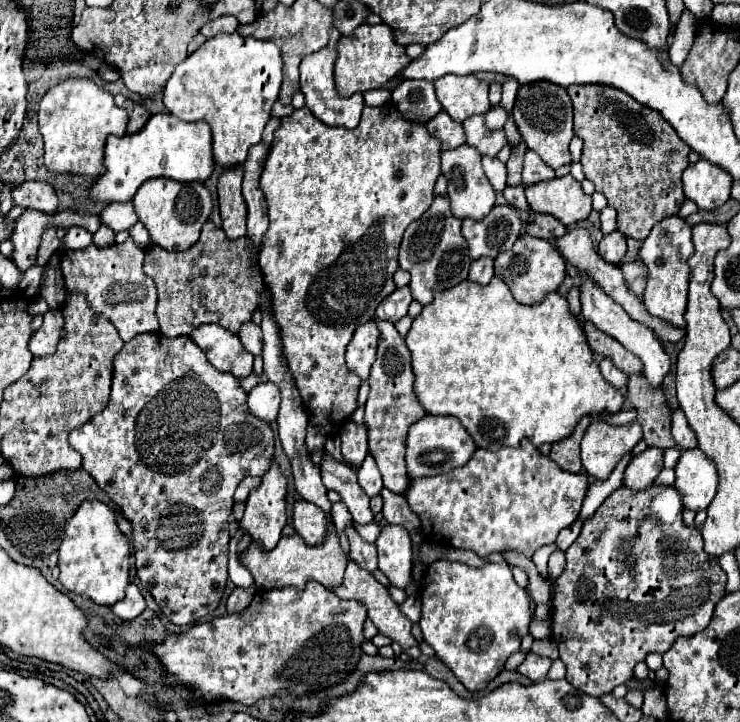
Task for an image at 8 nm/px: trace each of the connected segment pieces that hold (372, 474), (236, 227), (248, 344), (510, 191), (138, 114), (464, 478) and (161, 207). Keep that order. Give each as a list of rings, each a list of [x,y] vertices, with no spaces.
[[[371,454],[363,460],[357,476],[359,476],[359,484],[361,484],[361,488],[365,490],[367,496],[377,496],[381,492],[381,488],[383,488],[381,474],[379,474],[377,464],[373,462],[373,456]]]
[[[235,166],[225,170],[217,182],[223,230],[231,240],[243,238],[247,232],[247,222],[245,222],[247,206],[241,196],[241,180],[243,180],[243,168]]]
[[[245,322],[245,326],[241,326],[241,334],[239,334],[243,346],[253,354],[253,356],[259,356],[261,354],[261,328],[253,322]]]
[[[507,186],[507,188],[503,190],[503,194],[505,194],[505,200],[507,200],[509,206],[521,208],[521,210],[529,210],[527,200],[525,200],[525,194],[523,194],[523,186],[517,186],[517,188]]]
[[[123,98],[123,108],[129,112],[129,124],[127,124],[127,132],[133,134],[133,132],[139,132],[147,118],[149,118],[149,110],[137,102],[131,102],[131,100],[125,100]]]
[[[525,438],[517,448],[497,452],[479,448],[461,468],[411,480],[407,502],[419,516],[423,538],[429,544],[473,550],[479,558],[509,550],[531,558],[535,550],[553,544],[561,528],[573,524],[585,492],[585,472],[563,472]]]
[[[153,178],[137,190],[133,196],[133,208],[139,222],[143,222],[143,226],[149,230],[153,244],[175,252],[187,250],[197,242],[203,224],[209,220],[213,202],[203,182],[173,182],[169,178]]]

